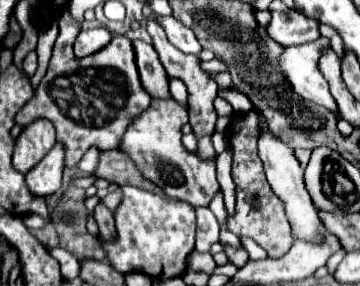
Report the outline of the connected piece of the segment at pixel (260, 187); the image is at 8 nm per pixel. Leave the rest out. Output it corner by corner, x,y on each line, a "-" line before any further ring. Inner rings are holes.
256,111
234,113
226,127
226,139
232,149
232,179
236,183
236,209
234,215
228,215
226,227
238,237
254,239
262,249
266,249
268,257
282,257
294,243
292,225
286,217
284,203
266,181
264,167
258,155
258,139
260,139
260,117

